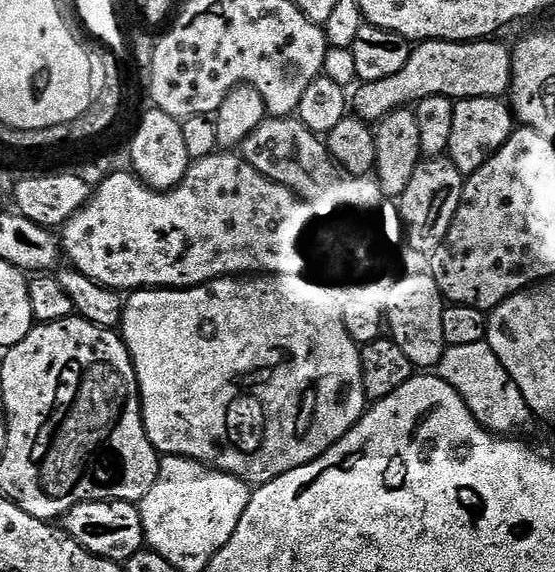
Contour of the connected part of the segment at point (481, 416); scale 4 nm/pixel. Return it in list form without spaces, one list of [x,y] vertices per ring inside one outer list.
[[[486,342],[446,347],[437,367],[439,378],[445,380],[465,400],[479,425],[492,433],[509,434],[532,419],[528,402],[517,384],[505,372],[490,345]]]

